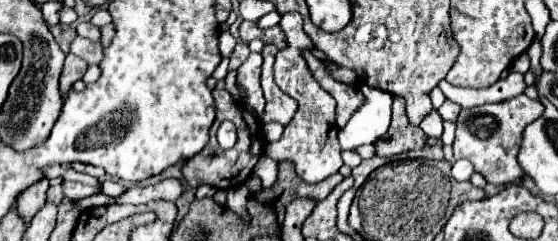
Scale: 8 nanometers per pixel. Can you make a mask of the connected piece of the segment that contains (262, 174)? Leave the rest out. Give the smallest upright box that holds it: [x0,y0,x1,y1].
[255,156,277,188]

